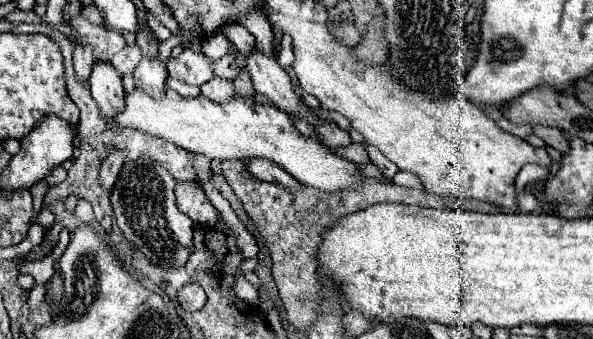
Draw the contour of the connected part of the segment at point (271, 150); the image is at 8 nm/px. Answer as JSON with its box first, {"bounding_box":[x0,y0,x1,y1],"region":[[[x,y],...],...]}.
{"bounding_box":[113,88,361,192],"region":[[[135,88],[125,94],[125,108],[113,116],[113,122],[121,128],[133,128],[163,138],[191,154],[207,156],[209,160],[267,158],[287,170],[301,184],[327,192],[355,188],[355,184],[361,182],[361,174],[353,162],[339,158],[327,146],[301,136],[281,110],[271,106],[257,108],[251,98],[237,96],[227,104],[217,104],[203,94],[189,100],[169,88],[163,98],[153,98],[141,88]]]}

